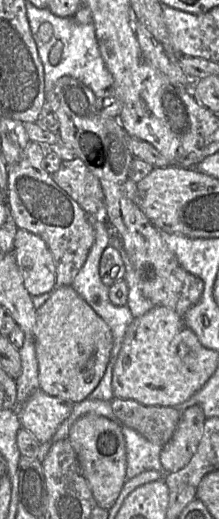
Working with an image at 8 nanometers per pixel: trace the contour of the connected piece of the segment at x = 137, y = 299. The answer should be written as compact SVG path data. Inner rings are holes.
M114 232L112 233L111 246L115 247L120 252L125 265L126 270L123 280L128 287L127 307L130 309L134 318L141 317L152 310L155 306L143 296L139 288L139 280L135 268L129 260L121 240L114 234Z

